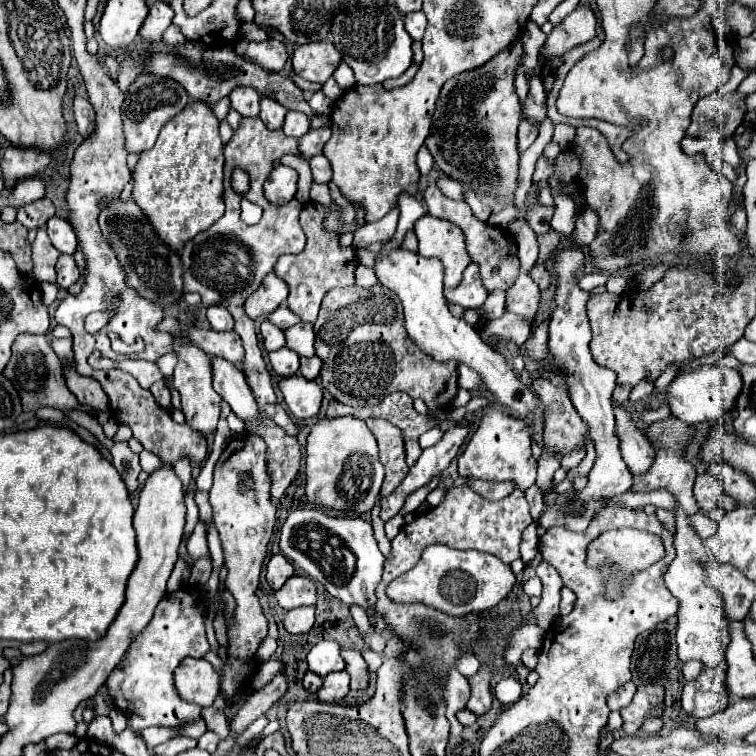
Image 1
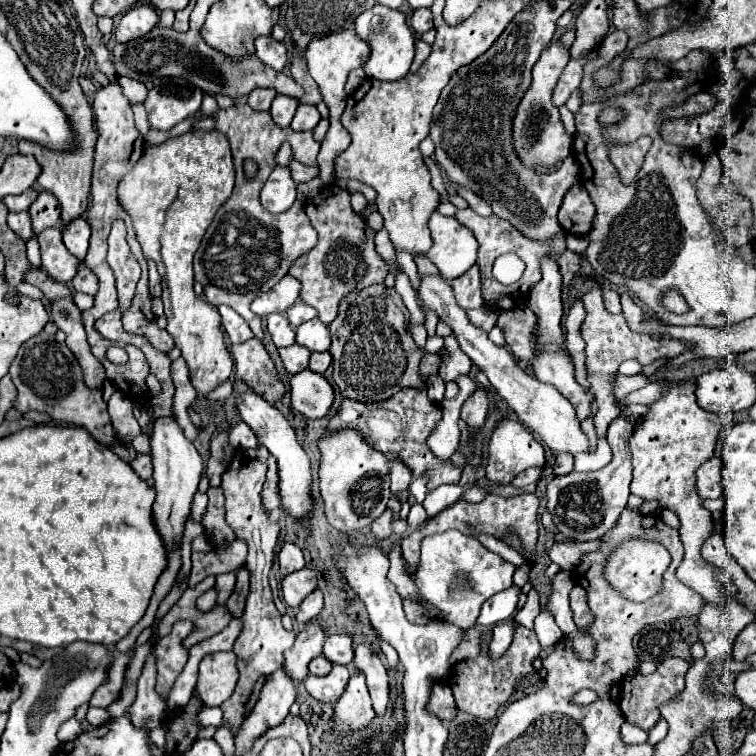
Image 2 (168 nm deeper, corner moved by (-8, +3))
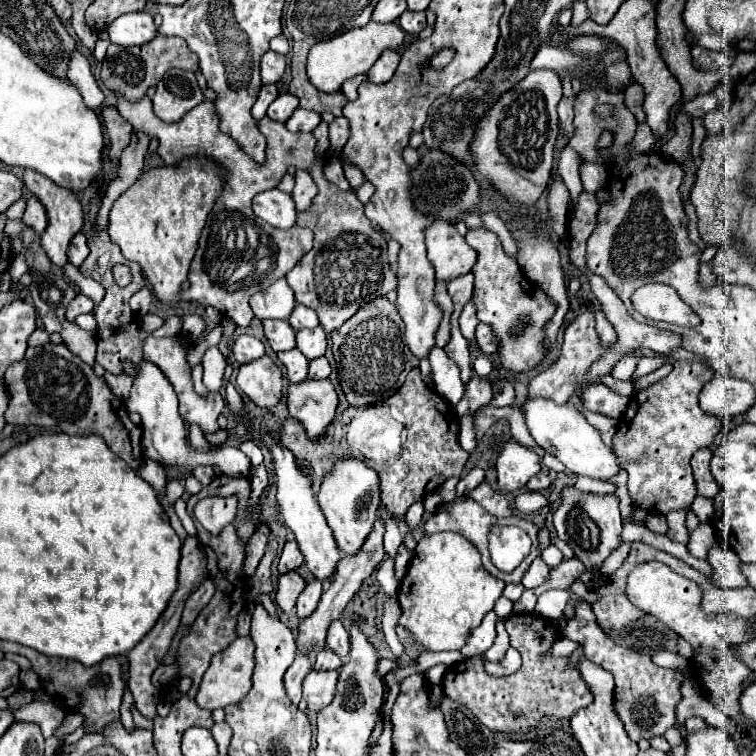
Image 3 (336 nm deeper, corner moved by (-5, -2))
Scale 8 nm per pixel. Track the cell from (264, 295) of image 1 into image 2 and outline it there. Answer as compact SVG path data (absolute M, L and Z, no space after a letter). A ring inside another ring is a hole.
M284 276L278 286L274 286L270 292L258 296L252 302L252 312L258 316L268 316L272 312L286 312L300 294L300 282L294 276Z

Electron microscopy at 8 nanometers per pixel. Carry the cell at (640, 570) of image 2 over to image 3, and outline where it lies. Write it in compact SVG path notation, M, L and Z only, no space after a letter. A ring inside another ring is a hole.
M659 561L639 563L627 575L629 601L645 615L657 617L661 623L665 623L669 629L673 629L693 645L695 677L703 689L705 699L727 717L735 719L741 717L739 695L753 677L753 671L739 657L739 645L753 639L755 627L751 625L751 621L735 613L705 613L701 609L701 595L701 587L695 581L673 573L665 563Z

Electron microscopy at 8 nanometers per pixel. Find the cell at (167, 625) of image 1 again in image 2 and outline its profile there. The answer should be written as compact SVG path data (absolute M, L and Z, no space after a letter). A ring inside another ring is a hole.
M178 620L172 626L172 632L156 642L154 656L156 656L156 694L166 700L172 684L180 676L188 660L188 648L184 640L196 630L194 622Z

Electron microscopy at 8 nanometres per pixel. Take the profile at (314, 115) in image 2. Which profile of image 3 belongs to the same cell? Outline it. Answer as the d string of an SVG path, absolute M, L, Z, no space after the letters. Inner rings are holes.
M297 107L285 125L291 131L313 131L319 123L321 123L321 113Z

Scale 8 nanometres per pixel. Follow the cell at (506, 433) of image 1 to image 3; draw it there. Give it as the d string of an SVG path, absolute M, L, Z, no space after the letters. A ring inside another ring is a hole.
M507 441L497 457L497 487L501 493L513 493L541 471L541 459L533 449Z

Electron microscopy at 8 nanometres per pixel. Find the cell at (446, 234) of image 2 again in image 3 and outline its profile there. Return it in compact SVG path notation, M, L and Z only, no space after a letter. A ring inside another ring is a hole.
M435 221L425 231L427 257L435 267L437 281L451 281L469 273L475 265L477 253L467 245L465 237L461 237L455 225L447 225L447 221Z

